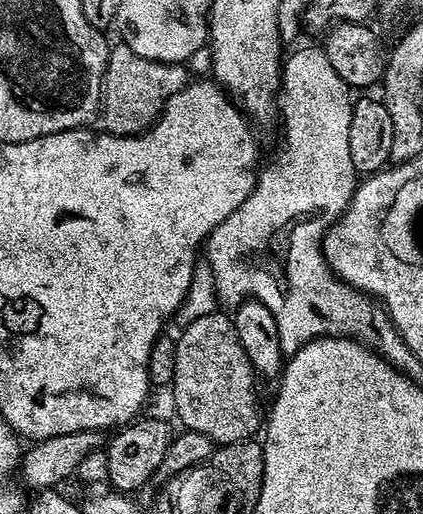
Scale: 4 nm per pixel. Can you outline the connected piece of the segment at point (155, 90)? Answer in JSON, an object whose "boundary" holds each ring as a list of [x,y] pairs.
{"boundary":[[[126,45],[112,46],[107,53],[107,68],[99,98],[98,118],[109,135],[141,135],[158,119],[163,106],[189,82],[189,71],[182,63],[162,63],[133,53]]]}

